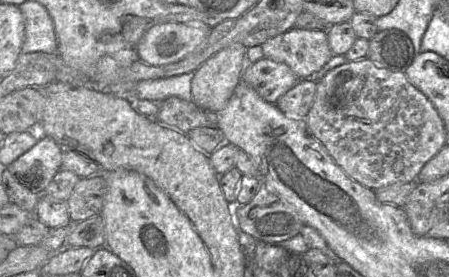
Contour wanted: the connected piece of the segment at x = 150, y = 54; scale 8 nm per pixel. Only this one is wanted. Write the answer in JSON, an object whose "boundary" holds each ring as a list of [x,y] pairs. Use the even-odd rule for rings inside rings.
{"boundary":[[[200,22],[156,24],[141,37],[137,45],[138,59],[150,66],[179,62],[204,43],[210,30]]]}

